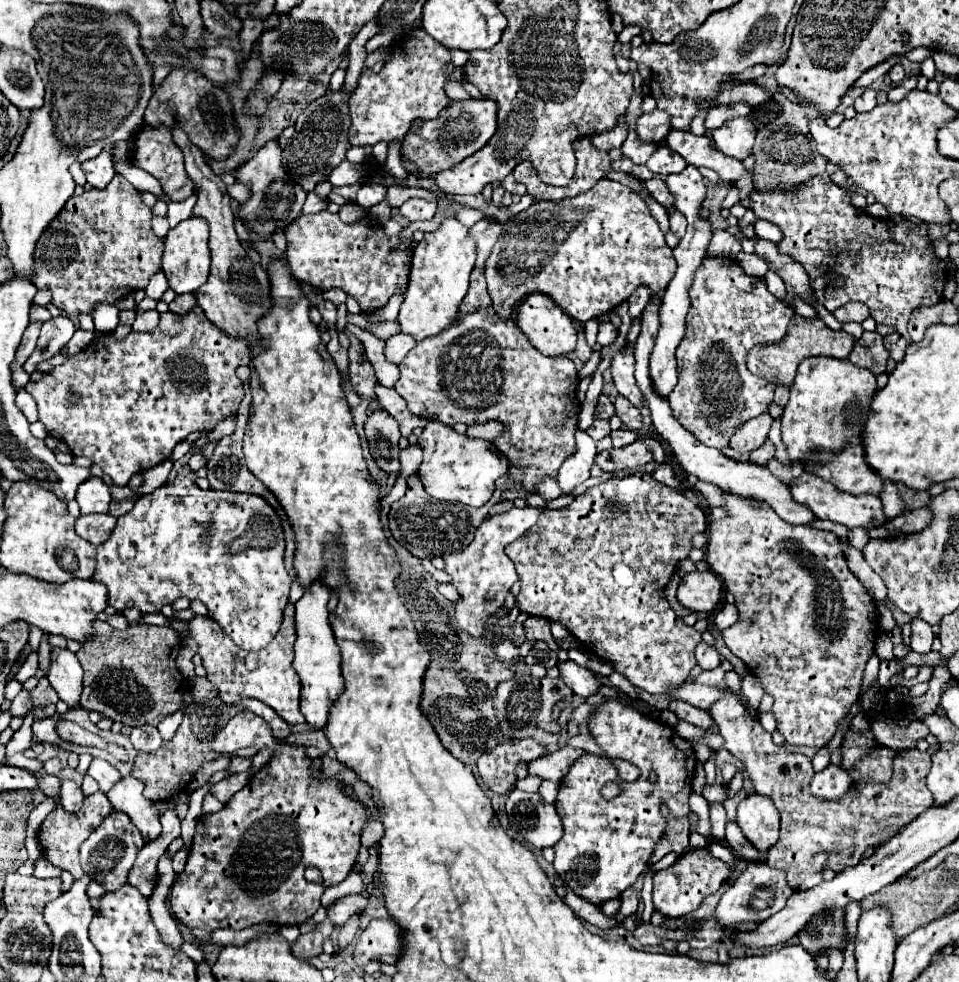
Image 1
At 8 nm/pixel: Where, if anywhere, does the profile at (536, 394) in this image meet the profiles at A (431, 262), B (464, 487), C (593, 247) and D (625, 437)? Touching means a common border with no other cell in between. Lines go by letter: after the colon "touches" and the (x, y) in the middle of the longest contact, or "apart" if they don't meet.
A: touches (466, 291)
B: touches (502, 454)
C: touches (485, 280)
D: apart

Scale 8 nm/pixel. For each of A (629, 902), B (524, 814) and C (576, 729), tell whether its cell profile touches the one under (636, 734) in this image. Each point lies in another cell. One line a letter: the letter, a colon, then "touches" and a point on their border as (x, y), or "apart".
A: touches (624, 890)
B: touches (561, 823)
C: touches (594, 739)

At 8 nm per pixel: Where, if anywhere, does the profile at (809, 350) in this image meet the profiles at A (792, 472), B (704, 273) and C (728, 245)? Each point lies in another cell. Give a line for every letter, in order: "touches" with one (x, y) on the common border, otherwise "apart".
A: apart
B: touches (765, 343)
C: apart

